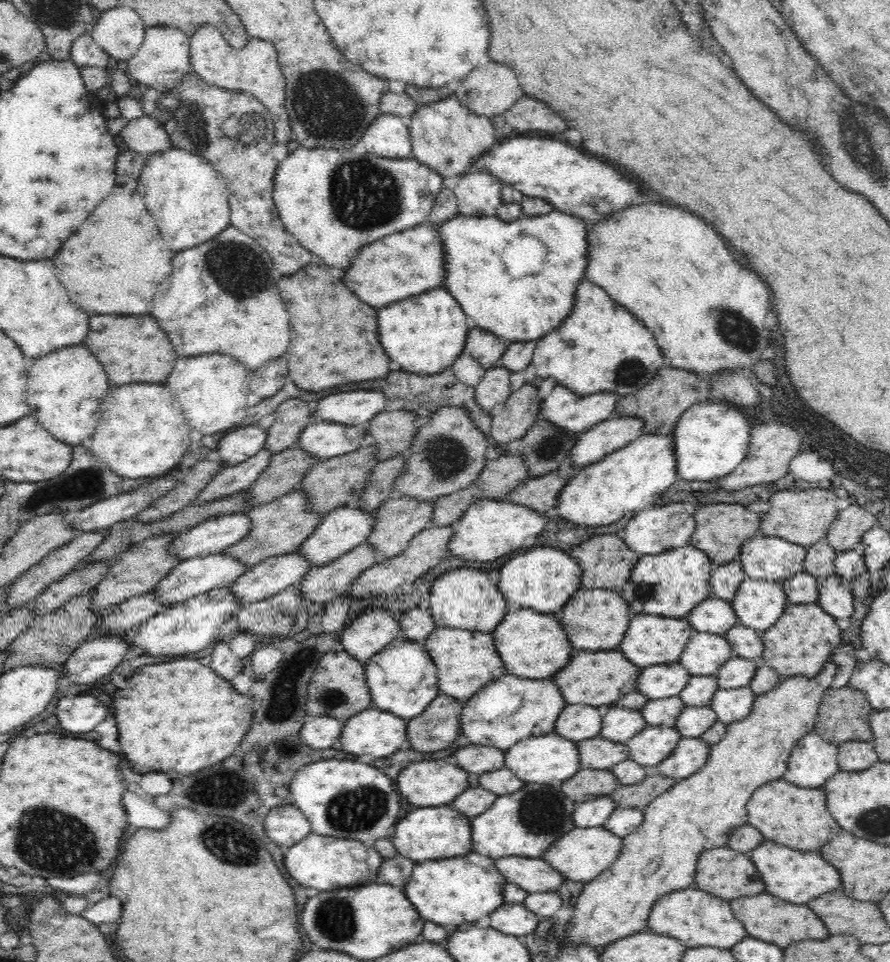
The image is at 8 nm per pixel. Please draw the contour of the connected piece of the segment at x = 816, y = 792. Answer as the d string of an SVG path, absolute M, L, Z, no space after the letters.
M783 778L770 781L757 788L752 794L746 806L748 822L754 828L758 828L766 838L778 844L798 848L798 850L816 850L840 830L836 820L826 810L824 794L821 787L799 787Z

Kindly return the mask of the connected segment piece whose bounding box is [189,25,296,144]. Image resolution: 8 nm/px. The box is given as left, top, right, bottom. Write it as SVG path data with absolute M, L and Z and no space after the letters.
M212 25L199 26L196 32L191 34L189 42L192 72L198 74L207 84L254 96L254 98L258 99L269 110L271 116L274 116L274 122L276 122L276 128L273 128L274 138L284 144L286 144L288 140L294 141L296 136L294 136L294 131L290 128L290 124L288 124L288 116L286 116L286 110L284 110L286 80L284 80L284 75L277 61L276 48L270 42L250 37L250 42L246 44L246 47L236 49L226 43L226 38L222 37L222 33Z

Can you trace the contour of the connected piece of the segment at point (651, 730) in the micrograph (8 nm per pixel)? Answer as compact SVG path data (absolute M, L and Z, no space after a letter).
M646 725L626 743L629 758L650 772L655 771L659 762L676 748L680 739L675 727Z

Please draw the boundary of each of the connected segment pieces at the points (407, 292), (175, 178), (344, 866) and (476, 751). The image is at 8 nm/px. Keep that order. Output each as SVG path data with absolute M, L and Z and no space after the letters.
M425 221L416 228L406 229L406 232L398 232L382 240L376 240L374 244L362 246L358 250L354 264L341 271L341 274L344 274L344 284L360 300L364 300L374 308L382 308L386 304L442 286L446 278L443 246L440 242L439 230L428 226L437 225Z
M172 147L148 156L138 180L138 192L144 194L146 208L156 218L158 230L174 252L200 246L216 238L231 224L224 180L208 160L187 150Z
M311 832L292 848L286 848L284 864L288 874L302 886L316 890L334 890L342 886L359 887L374 883L380 865L384 862L381 854L371 845L359 840L341 839Z
M469 745L460 747L454 754L452 762L468 773L484 774L505 767L505 754L502 749L486 745Z

